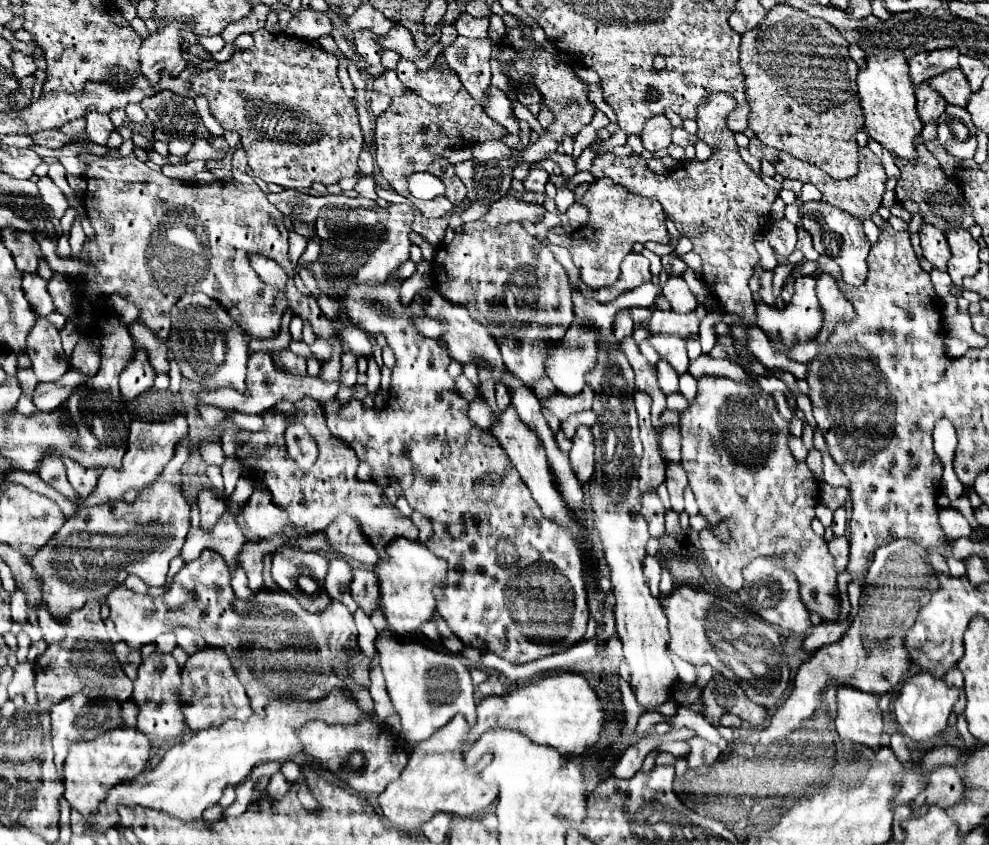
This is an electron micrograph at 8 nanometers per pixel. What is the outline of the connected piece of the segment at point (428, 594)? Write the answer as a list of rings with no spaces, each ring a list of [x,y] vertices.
[[[394,539],[386,545],[388,559],[380,559],[374,567],[384,617],[396,633],[412,633],[422,623],[432,619],[436,609],[436,589],[442,589],[446,579],[446,561],[438,559],[426,545],[410,539]]]

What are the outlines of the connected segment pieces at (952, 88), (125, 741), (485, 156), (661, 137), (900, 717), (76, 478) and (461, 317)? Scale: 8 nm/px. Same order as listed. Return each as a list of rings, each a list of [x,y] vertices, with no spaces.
[[[960,69],[946,71],[946,73],[930,79],[928,85],[932,85],[932,89],[936,89],[936,93],[940,93],[946,99],[946,103],[958,105],[958,107],[964,107],[972,93],[970,85]]]
[[[122,727],[106,731],[104,735],[92,739],[92,741],[76,741],[70,747],[70,753],[64,763],[64,775],[66,775],[66,793],[64,797],[70,801],[70,805],[80,811],[82,815],[90,815],[98,811],[98,805],[104,801],[106,791],[114,785],[132,781],[138,773],[142,773],[150,759],[150,745],[138,741],[146,741],[148,737],[144,733],[138,733],[136,729]]]
[[[486,141],[486,143],[476,143],[472,147],[474,159],[478,161],[492,161],[500,159],[504,155],[510,155],[510,147],[506,147],[502,141]]]
[[[656,115],[656,117],[648,119],[642,129],[642,135],[640,135],[642,145],[652,153],[658,149],[664,149],[670,145],[670,131],[672,131],[672,125],[666,119],[666,115]]]
[[[918,673],[908,677],[894,699],[894,715],[900,725],[900,733],[908,735],[912,741],[920,745],[926,745],[932,737],[938,737],[946,731],[948,717],[956,701],[958,689],[948,687],[944,679],[936,679],[930,673]]]
[[[64,459],[64,465],[66,465],[68,481],[76,489],[76,493],[84,499],[90,497],[96,487],[96,481],[98,481],[98,471],[96,469],[80,469],[80,465],[76,465],[76,461],[70,461],[70,459]]]
[[[428,289],[426,293],[420,291],[420,293],[416,293],[414,299],[426,303],[426,307],[424,307],[426,317],[430,317],[430,319],[438,319],[438,321],[444,323],[442,335],[440,335],[438,339],[440,339],[440,343],[448,349],[448,355],[450,355],[454,361],[466,365],[472,357],[486,359],[488,365],[486,365],[486,367],[478,367],[480,379],[494,379],[494,375],[502,375],[502,371],[506,371],[496,341],[486,333],[486,327],[484,327],[484,325],[480,325],[478,321],[474,321],[474,319],[470,317],[470,313],[468,313],[466,307],[462,307],[462,305],[454,305],[454,303],[446,301],[444,297],[440,297],[440,293],[436,293],[436,289]]]

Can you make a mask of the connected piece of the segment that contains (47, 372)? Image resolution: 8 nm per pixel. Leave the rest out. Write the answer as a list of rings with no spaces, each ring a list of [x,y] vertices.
[[[38,317],[28,333],[26,353],[32,361],[32,371],[36,373],[38,383],[58,381],[70,367],[64,357],[58,329],[54,329],[44,317]]]

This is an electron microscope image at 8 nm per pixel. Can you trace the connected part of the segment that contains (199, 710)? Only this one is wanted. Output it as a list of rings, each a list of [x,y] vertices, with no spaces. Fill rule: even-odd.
[[[208,647],[190,655],[186,667],[182,669],[182,709],[190,729],[194,731],[222,725],[226,719],[248,719],[252,715],[244,685],[238,681],[230,659],[222,649]]]

